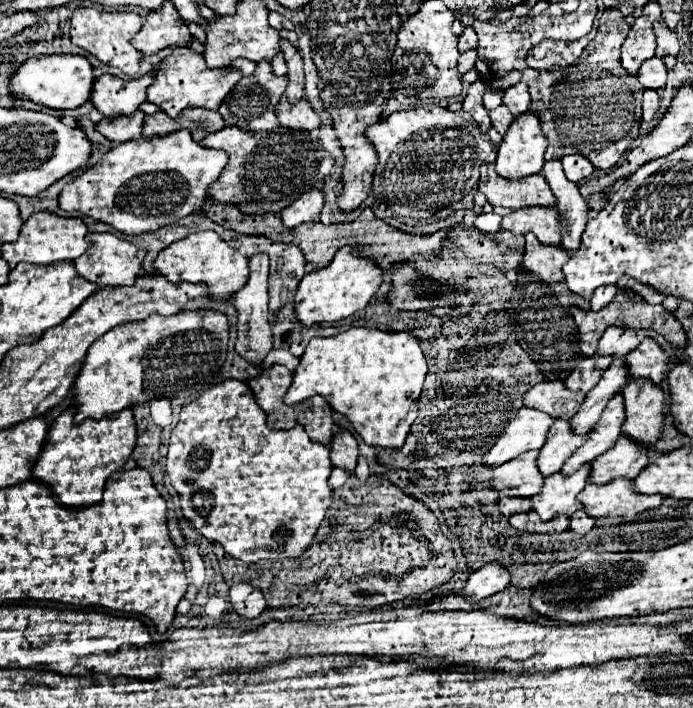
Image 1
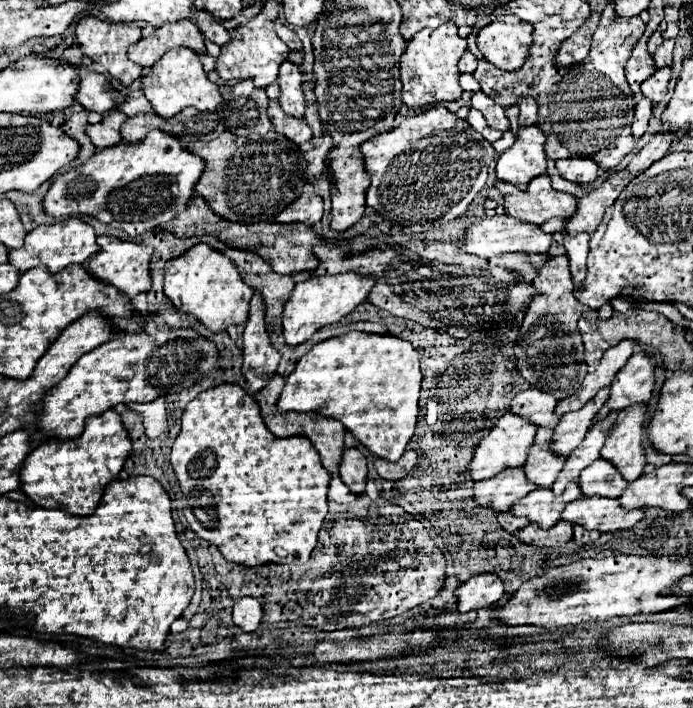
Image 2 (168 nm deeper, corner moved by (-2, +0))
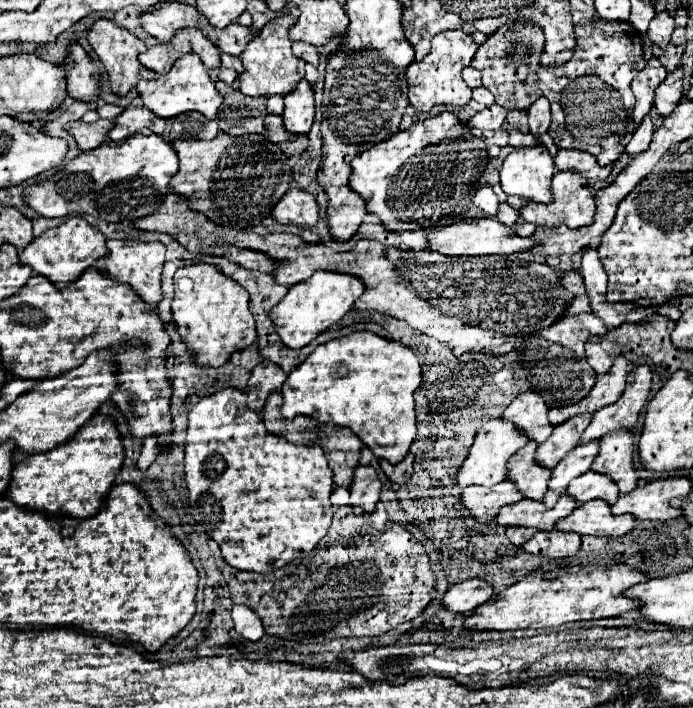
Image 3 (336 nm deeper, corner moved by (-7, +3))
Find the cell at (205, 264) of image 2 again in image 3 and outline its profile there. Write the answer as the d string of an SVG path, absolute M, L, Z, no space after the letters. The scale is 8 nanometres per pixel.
M208 263L182 267L174 275L174 287L172 317L184 345L194 355L196 365L220 367L232 357L232 353L244 351L256 341L254 317L248 309L248 293L238 283L220 275L216 267Z

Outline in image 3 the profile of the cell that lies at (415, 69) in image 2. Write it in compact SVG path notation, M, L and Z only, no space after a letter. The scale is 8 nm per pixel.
M444 31L436 35L436 39L432 39L430 55L420 63L412 63L406 71L410 105L418 113L430 111L436 105L454 105L454 107L466 105L472 99L472 89L468 89L468 85L464 83L462 69L470 65L476 49L478 45L464 31Z

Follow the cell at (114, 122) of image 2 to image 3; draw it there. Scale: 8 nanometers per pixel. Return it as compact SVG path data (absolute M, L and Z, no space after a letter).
M98 119L96 123L84 123L84 121L74 121L66 127L66 131L76 139L78 149L88 151L88 149L96 149L102 143L108 141L108 131L112 129L110 121Z

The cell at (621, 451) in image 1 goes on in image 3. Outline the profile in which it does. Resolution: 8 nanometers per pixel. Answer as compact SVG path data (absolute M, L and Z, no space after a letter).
M588 471L586 475L580 475L580 479L572 479L566 495L574 497L580 505L592 499L602 499L608 505L614 505L618 499L616 483L612 483L608 475L596 475L592 471Z

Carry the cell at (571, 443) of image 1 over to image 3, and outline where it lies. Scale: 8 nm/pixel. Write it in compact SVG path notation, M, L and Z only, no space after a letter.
M528 443L520 451L516 451L516 455L512 455L506 467L506 479L516 485L522 497L540 501L544 497L544 491L548 489L548 475L552 471L534 463L536 447L536 443Z

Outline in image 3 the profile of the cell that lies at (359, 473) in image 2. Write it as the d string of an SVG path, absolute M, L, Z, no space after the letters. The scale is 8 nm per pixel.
M356 467L354 481L350 485L350 505L364 509L364 513L374 513L376 503L380 501L380 479L376 477L374 467Z

